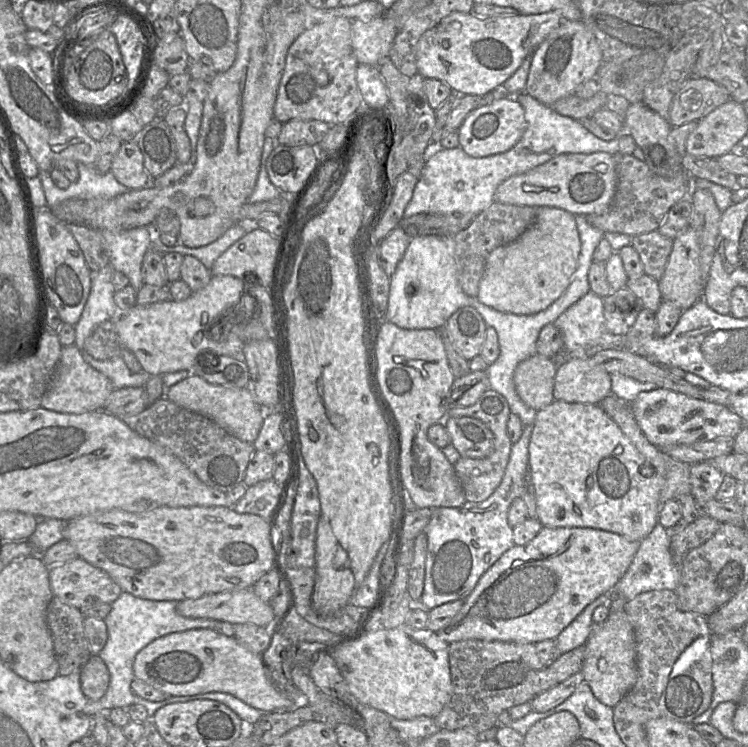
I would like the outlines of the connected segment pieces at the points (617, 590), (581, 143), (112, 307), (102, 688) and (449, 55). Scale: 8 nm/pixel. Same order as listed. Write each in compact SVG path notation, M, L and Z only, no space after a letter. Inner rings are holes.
M659 522L652 531L640 541L639 548L626 573L610 591L626 601L632 600L638 594L652 590L675 590L680 581L681 562L677 562L671 554L670 531Z
M526 92L515 97L524 109L527 122L526 130L516 145L504 153L481 158L469 156L459 146L452 149L434 147L427 156L412 199L405 209L404 218L416 214L478 215L495 201L495 191L504 180L525 173L557 155L595 152L614 155L619 152L619 137L611 141L602 140L579 120L559 114Z
M108 264L99 271L91 271L91 290L82 315L75 325L75 346L83 351L84 343L92 331L102 322L115 319L119 313L114 301L112 276L114 268Z
M92 655L81 668L81 689L92 701L101 699L108 690L110 673L98 655Z
M557 10L487 18L453 12L420 37L416 45L418 73L446 83L460 95L488 95L504 84L562 20Z

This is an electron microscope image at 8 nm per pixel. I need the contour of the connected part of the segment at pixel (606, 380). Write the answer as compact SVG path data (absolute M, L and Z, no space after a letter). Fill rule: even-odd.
M574 354L561 365L557 365L553 397L569 403L598 404L611 393L611 376L589 358L592 355Z

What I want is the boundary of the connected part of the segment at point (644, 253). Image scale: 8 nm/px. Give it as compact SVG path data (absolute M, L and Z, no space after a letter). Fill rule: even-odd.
M655 230L633 237L631 245L640 257L644 273L658 281L664 274L669 256L673 249L673 243L673 239L663 236L658 230Z

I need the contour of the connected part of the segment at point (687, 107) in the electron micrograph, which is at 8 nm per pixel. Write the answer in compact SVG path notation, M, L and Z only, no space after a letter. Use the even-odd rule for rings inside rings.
M691 77L673 98L669 123L671 127L679 127L699 121L729 99L724 86L704 77Z

